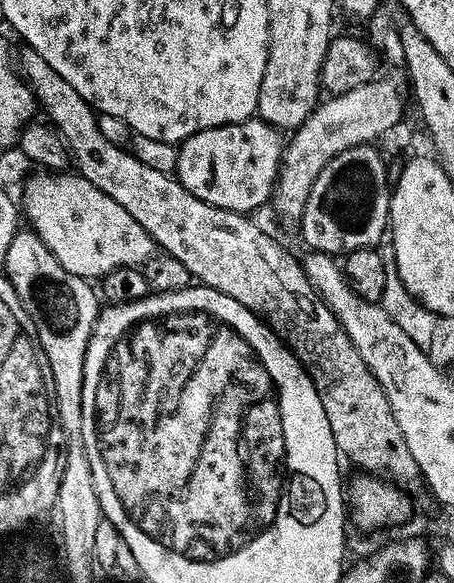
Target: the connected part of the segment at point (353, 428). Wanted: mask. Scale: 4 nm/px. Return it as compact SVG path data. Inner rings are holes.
M26 47L23 48L23 50L23 53L20 54L19 57L17 54L16 57L17 72L24 78L25 83L30 86L37 104L41 106L41 108L42 105L46 108L47 115L51 117L49 120L52 122L54 129L61 134L61 138L65 142L66 148L69 150L69 156L72 158L73 164L78 164L77 172L80 176L84 179L88 179L88 183L92 183L100 191L104 191L104 195L116 199L116 203L120 203L120 207L124 207L124 211L128 211L128 215L132 215L132 219L136 219L136 223L140 223L140 227L144 227L144 231L148 231L148 235L154 240L155 246L157 246L165 256L180 259L180 263L184 263L184 267L188 267L190 276L195 282L207 285L208 288L220 291L224 295L232 295L232 299L236 299L236 303L248 307L248 311L252 311L261 319L261 321L266 322L266 324L282 338L282 342L293 351L294 358L306 368L307 375L312 379L312 383L320 395L320 403L324 403L324 415L328 415L328 427L332 427L332 439L336 443L339 454L341 454L345 460L347 457L352 464L359 465L359 467L362 468L359 470L361 470L363 474L371 477L381 477L382 480L389 481L390 484L398 486L398 488L403 491L411 491L410 489L414 489L417 485L420 485L420 482L422 481L422 472L416 467L416 459L412 459L412 451L408 451L408 443L404 443L404 435L400 435L400 427L396 427L396 419L388 407L388 399L384 395L384 391L380 387L376 375L372 375L372 371L368 369L368 363L364 363L364 359L360 357L360 351L356 351L352 339L348 337L344 331L344 327L342 327L336 319L336 315L327 307L324 303L324 299L312 287L308 275L302 269L302 261L299 260L299 258L294 258L293 255L282 246L283 242L281 240L274 240L260 231L260 229L256 227L256 223L254 223L247 214L233 213L227 209L221 209L220 207L209 205L200 199L196 199L196 195L192 195L188 192L188 190L184 188L178 180L171 176L170 173L162 173L158 169L153 169L142 161L141 156L135 155L135 157L133 157L132 154L125 153L120 146L113 145L113 143L102 134L101 127L94 122L95 114L92 112L90 102L85 101L85 99L55 71L53 65L44 63L44 59L40 59L40 55L34 49Z

